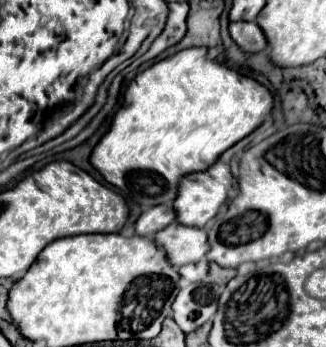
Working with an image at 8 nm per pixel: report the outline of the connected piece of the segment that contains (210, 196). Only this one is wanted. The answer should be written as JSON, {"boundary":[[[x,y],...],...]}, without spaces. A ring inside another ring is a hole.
{"boundary":[[[217,161],[207,171],[185,175],[175,199],[177,221],[191,227],[205,227],[227,201],[231,181],[231,169],[223,161]]]}

